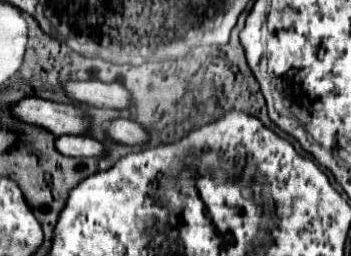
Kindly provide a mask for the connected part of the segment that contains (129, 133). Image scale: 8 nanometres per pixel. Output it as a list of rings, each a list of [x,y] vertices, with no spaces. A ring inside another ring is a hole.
[[[131,119],[111,121],[107,133],[113,141],[123,143],[123,145],[141,145],[141,143],[147,143],[151,137],[151,135],[145,135],[145,131],[141,131],[141,125]]]

